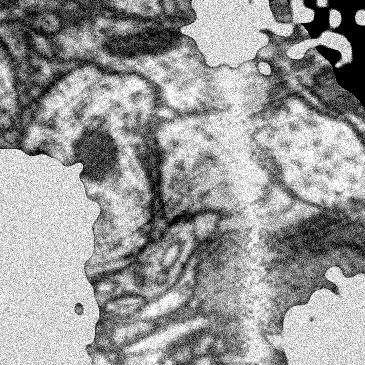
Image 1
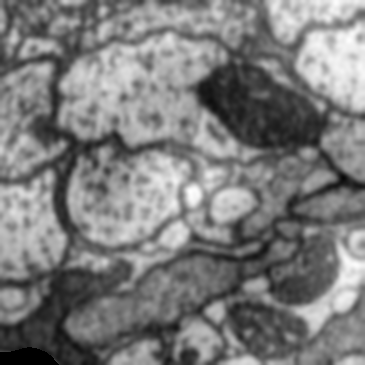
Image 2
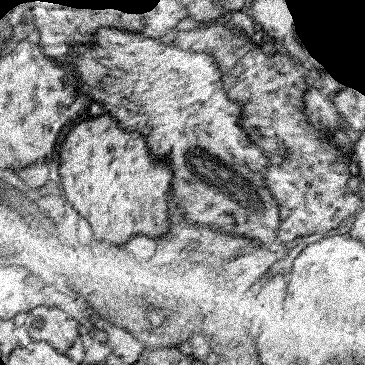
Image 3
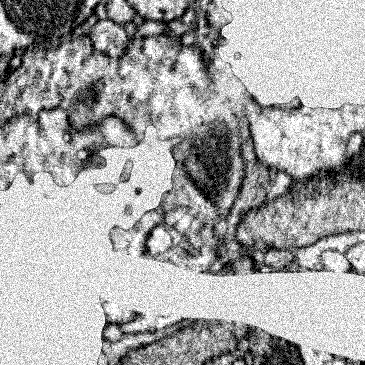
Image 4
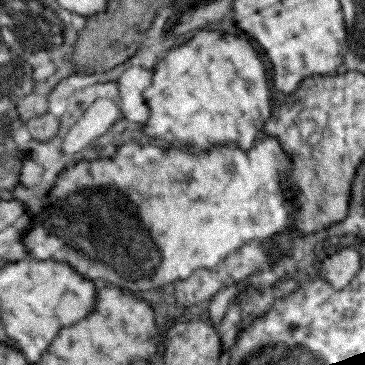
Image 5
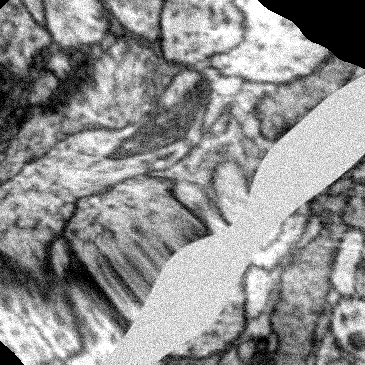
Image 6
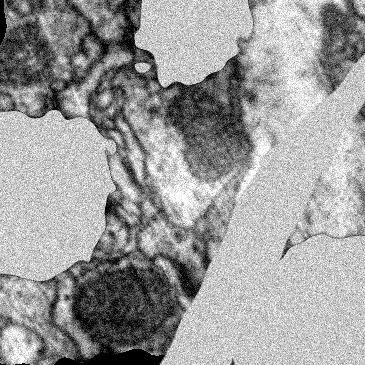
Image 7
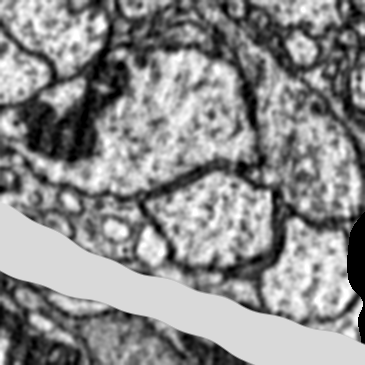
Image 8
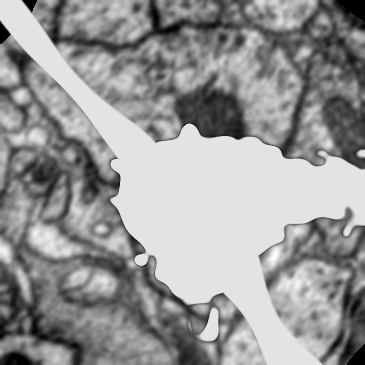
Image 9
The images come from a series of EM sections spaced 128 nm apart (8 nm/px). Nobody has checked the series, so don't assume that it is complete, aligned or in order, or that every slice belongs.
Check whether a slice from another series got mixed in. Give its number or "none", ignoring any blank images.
7

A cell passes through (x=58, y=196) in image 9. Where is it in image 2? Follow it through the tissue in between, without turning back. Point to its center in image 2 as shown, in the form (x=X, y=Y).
(x=288, y=228)

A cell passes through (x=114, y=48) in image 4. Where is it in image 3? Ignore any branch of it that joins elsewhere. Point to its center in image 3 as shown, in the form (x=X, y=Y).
(x=321, y=116)

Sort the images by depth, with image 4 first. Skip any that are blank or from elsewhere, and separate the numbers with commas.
4, 3, 6, 2, 5, 8, 1, 9

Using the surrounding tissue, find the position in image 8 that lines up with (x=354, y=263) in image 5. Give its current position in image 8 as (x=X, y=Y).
(x=315, y=46)

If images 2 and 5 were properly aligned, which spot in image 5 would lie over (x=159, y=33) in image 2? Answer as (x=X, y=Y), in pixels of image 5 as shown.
(x=228, y=252)

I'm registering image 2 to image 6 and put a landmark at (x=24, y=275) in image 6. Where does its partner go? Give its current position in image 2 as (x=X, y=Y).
(x=23, y=136)

